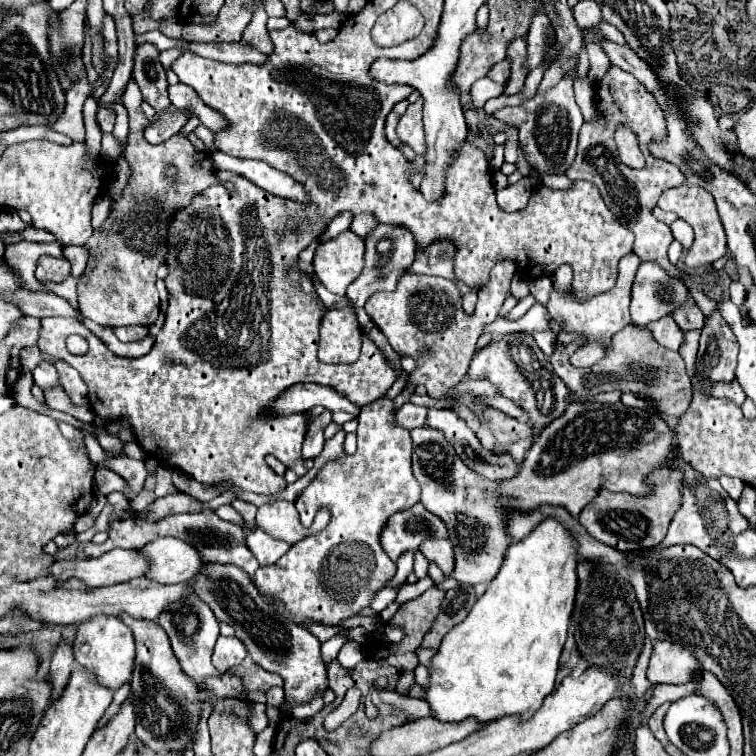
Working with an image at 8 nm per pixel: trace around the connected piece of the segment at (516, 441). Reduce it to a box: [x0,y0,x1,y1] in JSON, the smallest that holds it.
[454,398,532,464]

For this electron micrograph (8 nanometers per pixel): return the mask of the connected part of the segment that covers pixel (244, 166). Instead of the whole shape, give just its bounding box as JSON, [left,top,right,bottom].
[212,152,306,204]

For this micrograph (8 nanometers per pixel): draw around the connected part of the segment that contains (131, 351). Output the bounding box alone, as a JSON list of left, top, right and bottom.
[78,316,154,358]

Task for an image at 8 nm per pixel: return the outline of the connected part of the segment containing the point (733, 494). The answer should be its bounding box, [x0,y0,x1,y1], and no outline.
[720,476,744,500]

